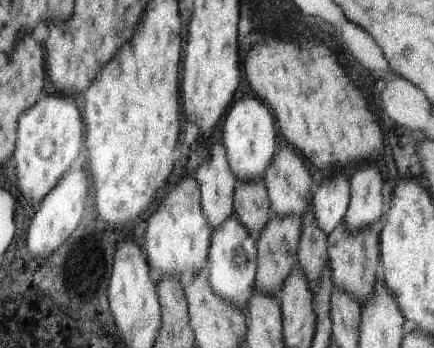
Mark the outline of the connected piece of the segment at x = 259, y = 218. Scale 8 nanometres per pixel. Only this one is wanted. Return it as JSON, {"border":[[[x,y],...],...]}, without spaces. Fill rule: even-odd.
{"border":[[[263,178],[237,184],[233,196],[233,214],[250,232],[260,233],[268,224],[272,212]]]}

